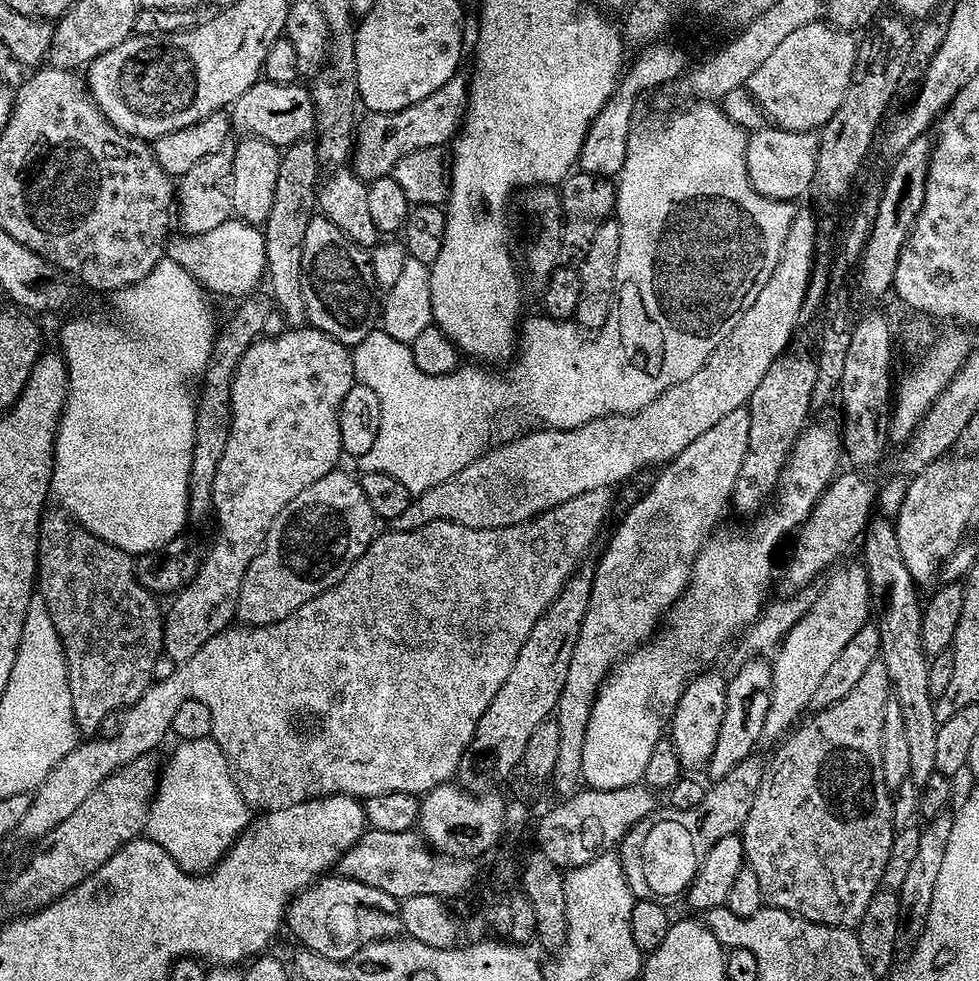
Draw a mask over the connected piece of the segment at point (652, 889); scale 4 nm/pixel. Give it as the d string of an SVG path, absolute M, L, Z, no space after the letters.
M652 815L648 816L632 829L618 848L625 876L635 882L632 884L633 897L637 901L659 902L669 902L675 896L683 897L700 873L708 851L718 841L719 838L714 838L710 832L708 820L655 820Z

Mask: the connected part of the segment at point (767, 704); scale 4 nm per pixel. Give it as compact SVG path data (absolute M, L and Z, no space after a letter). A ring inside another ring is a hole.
M752 660L746 663L736 677L731 677L728 686L728 697L726 698L726 718L722 718L722 734L718 734L718 746L714 746L714 758L708 763L707 775L712 775L713 781L724 780L742 762L753 759L752 751L756 748L756 743L764 740L764 727L766 726L766 714L770 714L772 709L772 676L773 667L760 660Z

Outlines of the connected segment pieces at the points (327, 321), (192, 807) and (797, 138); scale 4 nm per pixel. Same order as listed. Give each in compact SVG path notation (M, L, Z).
M313 218L306 230L302 274L308 324L313 329L347 346L361 344L371 332L377 331L382 304L376 301L378 291L369 253L352 243L328 219Z
M215 740L184 742L179 747L163 769L147 835L183 872L208 874L236 845L254 816L242 798L226 754Z
M777 128L755 131L748 141L747 168L751 184L760 196L768 200L791 203L811 191L817 174L820 140L815 133L788 132Z

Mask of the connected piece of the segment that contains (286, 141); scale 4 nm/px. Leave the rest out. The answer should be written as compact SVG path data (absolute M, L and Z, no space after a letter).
M267 80L256 83L231 109L233 131L249 139L268 141L279 148L289 148L309 139L316 129L316 107L311 91L300 87Z

